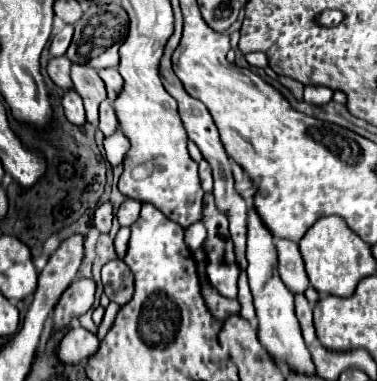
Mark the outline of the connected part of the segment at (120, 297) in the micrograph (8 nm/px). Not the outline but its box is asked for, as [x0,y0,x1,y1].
[101,258,133,306]

